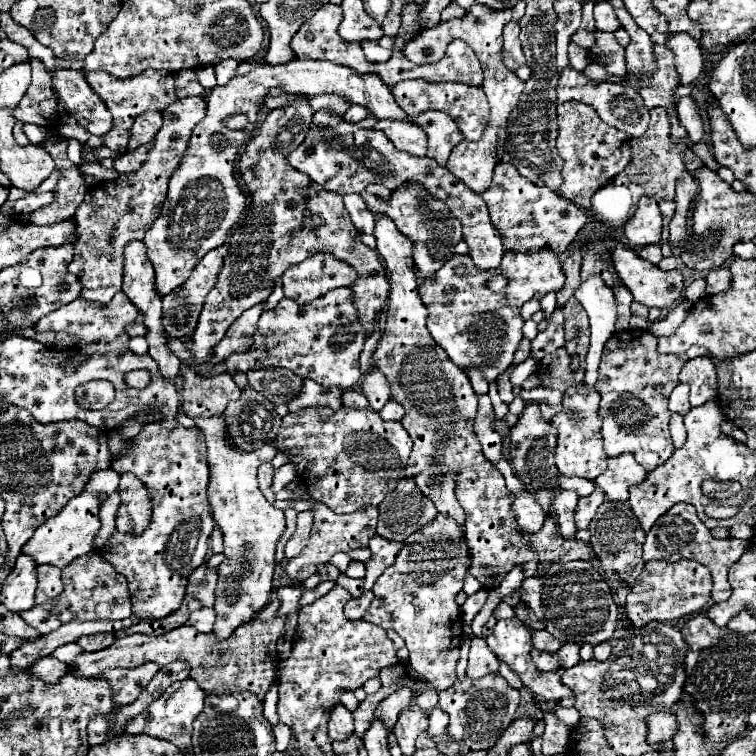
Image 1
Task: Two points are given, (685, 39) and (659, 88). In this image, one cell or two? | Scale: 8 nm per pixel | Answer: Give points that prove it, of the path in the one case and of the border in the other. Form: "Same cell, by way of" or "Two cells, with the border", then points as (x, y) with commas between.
Two cells, with the border (667, 45), (675, 53), (675, 68), (680, 76), (680, 84)

